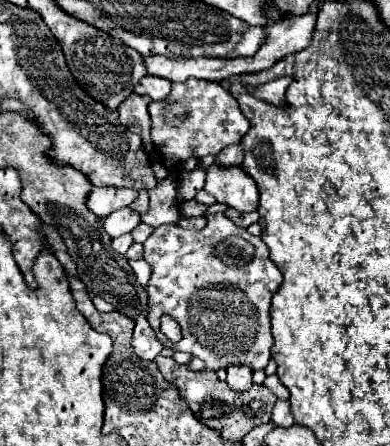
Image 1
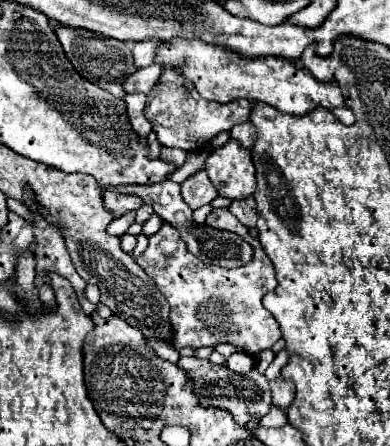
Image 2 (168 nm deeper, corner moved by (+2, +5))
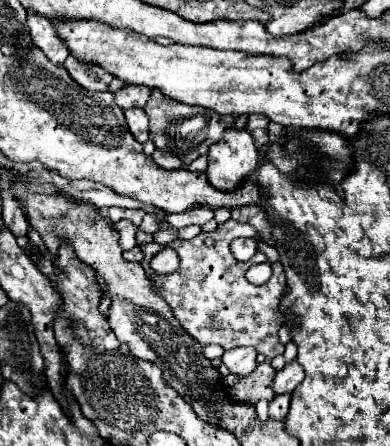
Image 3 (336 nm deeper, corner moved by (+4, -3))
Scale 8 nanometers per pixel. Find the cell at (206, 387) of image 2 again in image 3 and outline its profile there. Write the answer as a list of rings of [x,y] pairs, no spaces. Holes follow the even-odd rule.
[[[270,362],[258,364],[248,376],[226,376],[224,378],[224,390],[230,398],[256,404],[258,400],[266,398],[272,400],[276,394],[272,392],[272,380],[276,376],[276,370],[270,366]]]

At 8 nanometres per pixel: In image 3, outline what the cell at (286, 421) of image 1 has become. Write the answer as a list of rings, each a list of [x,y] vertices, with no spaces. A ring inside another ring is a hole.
[[[296,360],[288,362],[274,378],[274,394],[290,394],[304,380],[304,370]]]

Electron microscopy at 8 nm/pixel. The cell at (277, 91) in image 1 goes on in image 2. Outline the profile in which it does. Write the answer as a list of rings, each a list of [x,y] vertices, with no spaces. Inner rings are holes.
[[[170,40],[162,42],[156,50],[156,60],[160,66],[182,66],[182,74],[196,86],[202,98],[216,102],[230,102],[236,98],[246,98],[250,102],[266,102],[284,114],[308,114],[316,106],[324,106],[344,124],[354,122],[354,114],[344,106],[340,88],[332,84],[316,82],[308,70],[296,68],[290,60],[282,56],[266,56],[256,60],[244,60],[244,56],[228,52],[222,46],[210,46],[202,40]]]

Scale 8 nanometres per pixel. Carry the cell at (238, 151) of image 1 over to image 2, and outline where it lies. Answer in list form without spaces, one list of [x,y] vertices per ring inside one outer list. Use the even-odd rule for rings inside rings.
[[[244,122],[244,124],[238,124],[230,130],[230,136],[242,146],[242,148],[252,148],[254,140],[256,140],[256,130],[250,122]]]

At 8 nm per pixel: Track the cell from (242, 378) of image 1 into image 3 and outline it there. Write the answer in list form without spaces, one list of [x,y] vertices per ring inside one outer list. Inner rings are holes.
[[[234,348],[234,350],[226,350],[222,360],[232,374],[246,376],[256,368],[256,354],[258,354],[256,348]]]

